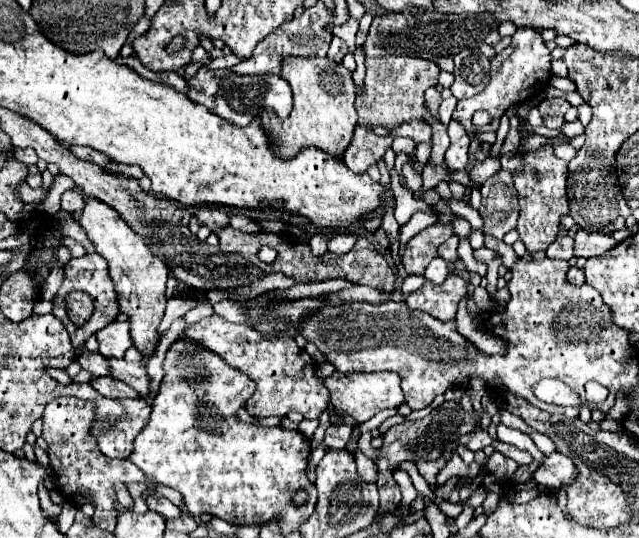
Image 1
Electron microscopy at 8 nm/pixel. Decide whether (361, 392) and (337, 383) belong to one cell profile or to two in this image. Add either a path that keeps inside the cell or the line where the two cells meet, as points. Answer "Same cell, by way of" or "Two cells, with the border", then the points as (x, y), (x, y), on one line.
Same cell, by way of (348, 392)

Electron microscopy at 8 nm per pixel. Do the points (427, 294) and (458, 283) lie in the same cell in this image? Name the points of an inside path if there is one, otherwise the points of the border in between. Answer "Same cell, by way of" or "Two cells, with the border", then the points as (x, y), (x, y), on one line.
Same cell, by way of (450, 297)

